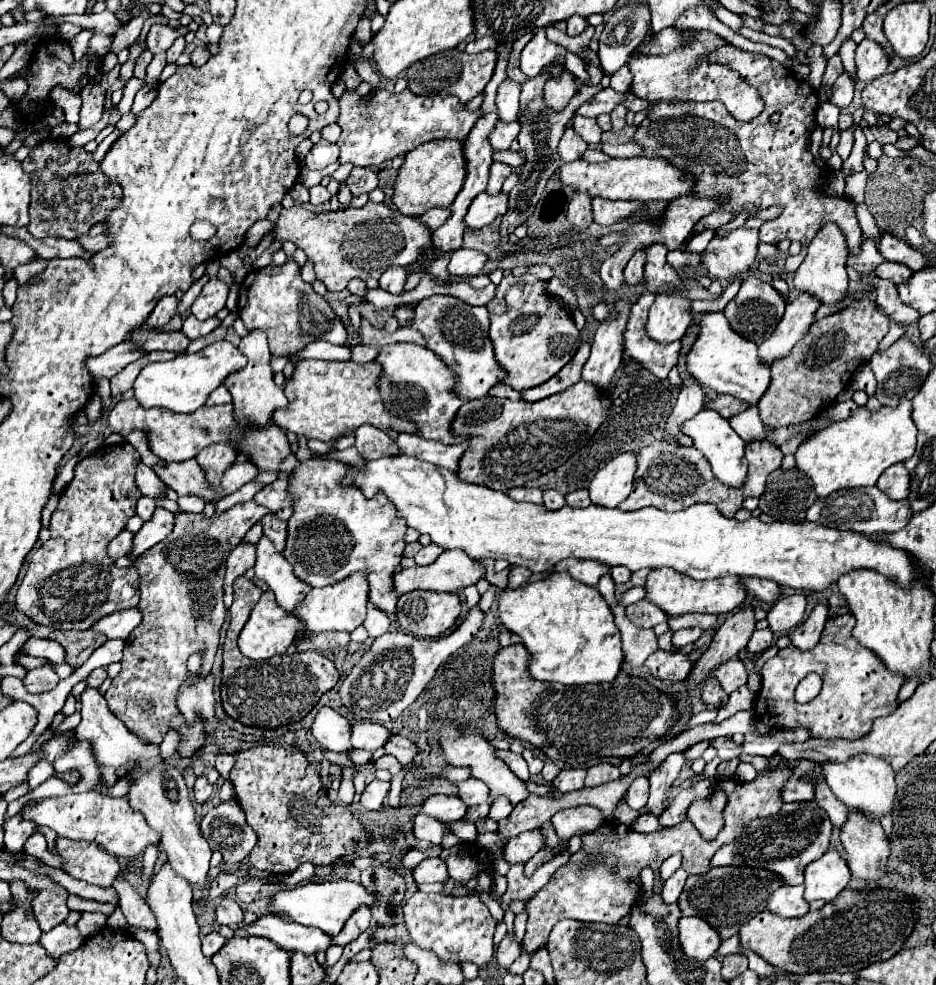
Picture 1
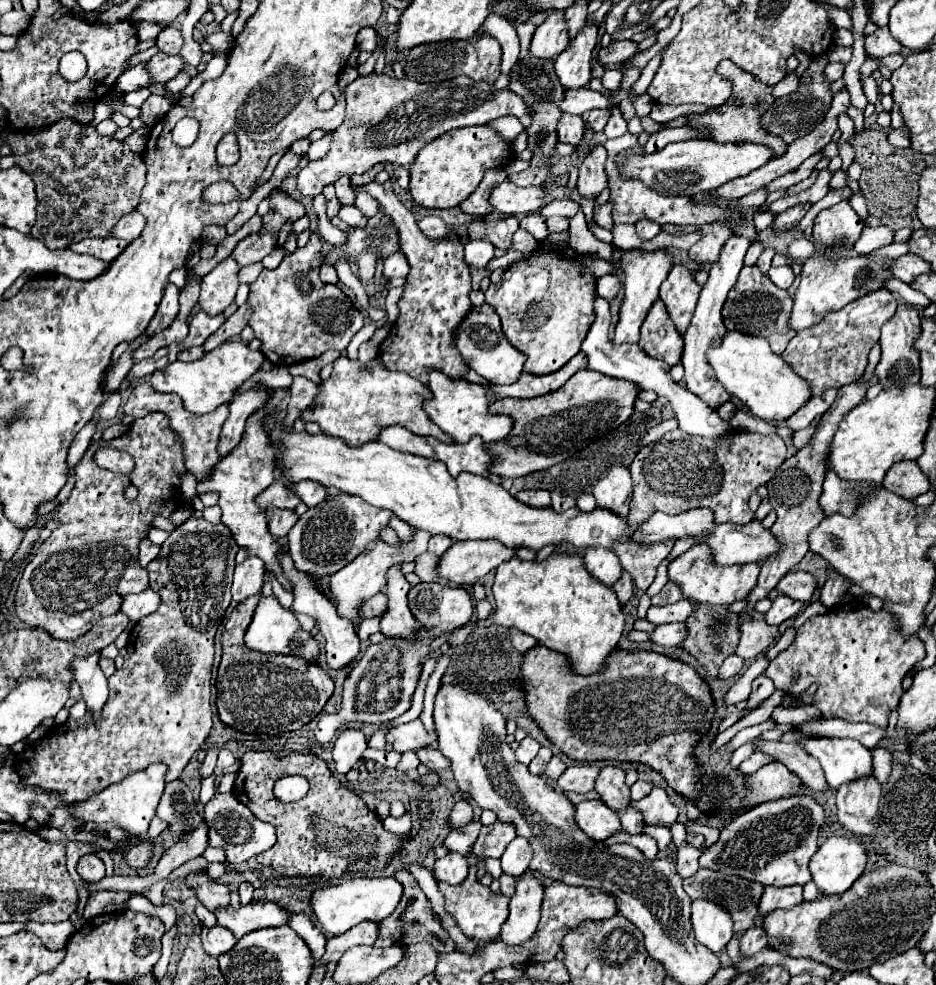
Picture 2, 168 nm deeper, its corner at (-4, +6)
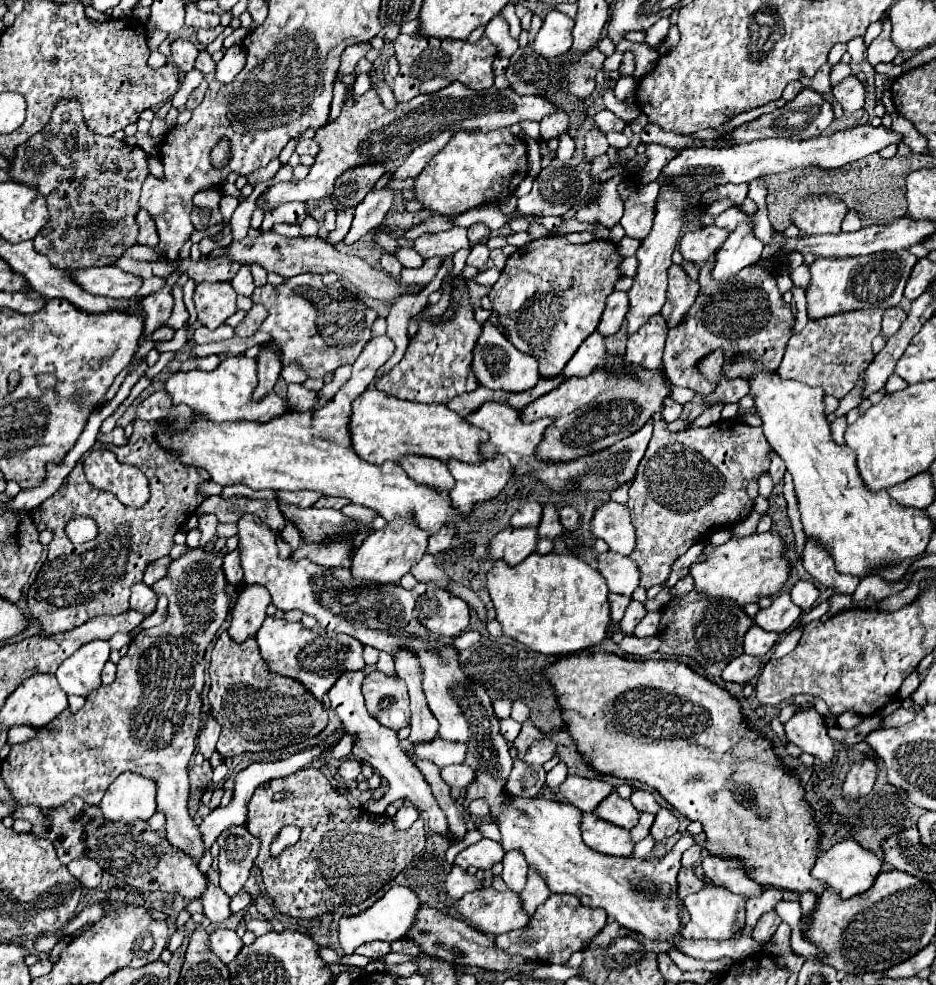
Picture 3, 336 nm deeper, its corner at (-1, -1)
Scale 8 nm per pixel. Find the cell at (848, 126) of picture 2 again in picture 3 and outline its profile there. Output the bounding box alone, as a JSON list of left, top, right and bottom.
[799,64,843,118]

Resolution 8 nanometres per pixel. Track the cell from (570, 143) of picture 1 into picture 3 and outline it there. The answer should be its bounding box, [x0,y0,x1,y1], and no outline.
[541,110,569,140]

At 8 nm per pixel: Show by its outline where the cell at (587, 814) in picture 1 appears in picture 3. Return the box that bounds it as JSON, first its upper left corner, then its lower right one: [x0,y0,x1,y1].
[583,814,635,856]

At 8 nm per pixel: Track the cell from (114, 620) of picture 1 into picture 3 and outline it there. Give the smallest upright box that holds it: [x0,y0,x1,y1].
[131,582,157,614]

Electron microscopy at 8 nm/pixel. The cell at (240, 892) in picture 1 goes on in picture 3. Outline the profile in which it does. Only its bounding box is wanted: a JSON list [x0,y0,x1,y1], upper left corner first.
[231,890,251,914]

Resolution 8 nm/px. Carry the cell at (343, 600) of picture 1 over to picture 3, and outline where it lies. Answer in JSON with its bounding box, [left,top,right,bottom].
[351,518,427,584]

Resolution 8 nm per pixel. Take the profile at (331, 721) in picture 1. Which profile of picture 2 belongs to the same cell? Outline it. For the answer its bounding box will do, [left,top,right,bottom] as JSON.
[334,729,368,773]

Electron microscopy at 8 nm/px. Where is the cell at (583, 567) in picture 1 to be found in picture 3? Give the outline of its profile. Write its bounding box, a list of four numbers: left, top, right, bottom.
[597,552,639,596]

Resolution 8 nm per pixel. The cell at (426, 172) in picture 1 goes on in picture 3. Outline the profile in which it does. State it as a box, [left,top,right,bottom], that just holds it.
[415,128,529,216]

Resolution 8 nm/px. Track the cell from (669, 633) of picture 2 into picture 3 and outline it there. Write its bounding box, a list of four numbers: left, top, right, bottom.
[619,636,659,656]

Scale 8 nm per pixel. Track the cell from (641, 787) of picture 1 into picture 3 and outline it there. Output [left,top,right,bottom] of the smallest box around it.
[631,790,661,814]

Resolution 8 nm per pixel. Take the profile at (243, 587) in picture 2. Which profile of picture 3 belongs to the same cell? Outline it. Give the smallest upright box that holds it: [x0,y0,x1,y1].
[229,586,271,644]

